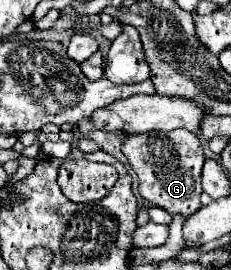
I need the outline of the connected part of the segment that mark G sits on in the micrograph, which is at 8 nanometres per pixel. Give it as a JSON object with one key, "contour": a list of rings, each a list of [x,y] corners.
{"contour":[[[175,129],[169,133],[151,131],[141,135],[127,135],[121,151],[139,177],[139,193],[143,199],[163,207],[171,215],[181,213],[183,217],[193,215],[193,211],[201,207],[201,167],[205,163],[205,155],[201,139],[195,133],[187,129]]]}

